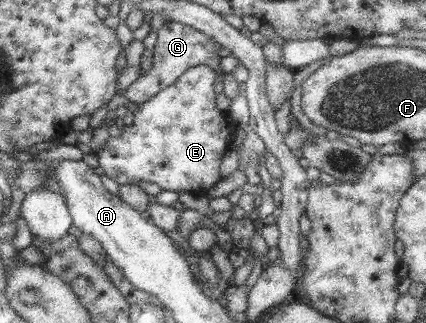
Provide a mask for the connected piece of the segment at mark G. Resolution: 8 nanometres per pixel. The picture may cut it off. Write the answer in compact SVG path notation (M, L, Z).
M165 22L164 25L156 31L156 40L152 49L152 62L150 69L141 77L139 76L124 91L124 96L129 102L139 105L146 102L150 97L160 92L162 88L170 86L186 69L196 65L206 65L215 72L214 92L222 92L222 78L224 72L220 70L217 50L220 44L216 44L210 36L198 32L193 27L176 22Z

